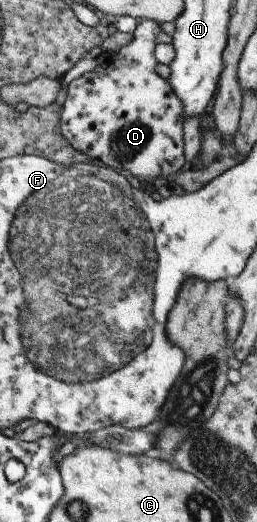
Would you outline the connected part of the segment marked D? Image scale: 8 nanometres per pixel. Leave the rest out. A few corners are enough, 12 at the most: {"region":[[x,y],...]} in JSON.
{"region":[[159,22],[65,86],[60,134],[126,179],[186,162]]}

